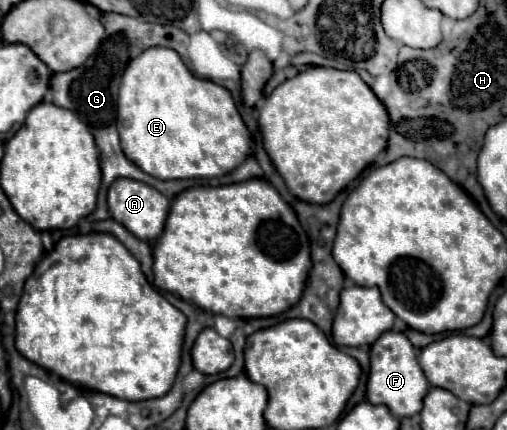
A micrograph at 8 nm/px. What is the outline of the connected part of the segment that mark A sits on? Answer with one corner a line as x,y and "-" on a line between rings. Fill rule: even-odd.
117,178
111,186
109,186
109,194
107,194
107,204
109,204
109,212
111,216
123,224
131,234
135,234
141,240
155,240
159,238
159,234
163,232
165,226
165,218
167,218
167,210
169,210
169,200
157,192
155,188
139,182
139,180
131,180
131,178

